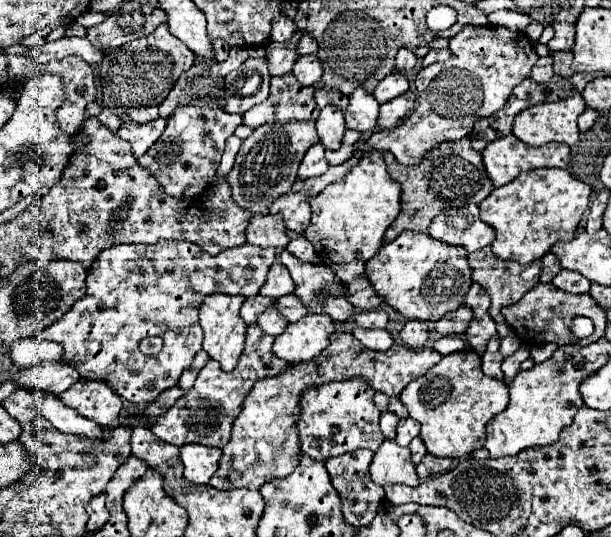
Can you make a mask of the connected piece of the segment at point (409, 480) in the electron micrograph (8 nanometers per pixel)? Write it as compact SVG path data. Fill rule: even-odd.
M384 440L382 446L376 450L370 464L370 478L378 486L386 486L386 484L418 486L420 484L410 448L398 446L394 440Z

